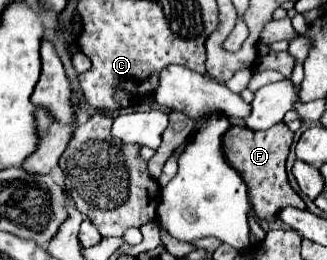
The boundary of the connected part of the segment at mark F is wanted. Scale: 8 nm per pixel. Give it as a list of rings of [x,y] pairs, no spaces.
[[[277,123],[267,131],[251,131],[249,127],[229,127],[223,139],[223,149],[229,163],[243,175],[249,187],[249,199],[253,203],[253,211],[263,221],[277,221],[277,213],[283,207],[305,209],[301,197],[291,189],[285,173],[285,161],[289,147],[293,143],[293,133],[285,123]]]

